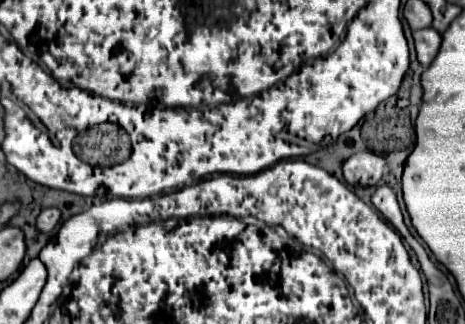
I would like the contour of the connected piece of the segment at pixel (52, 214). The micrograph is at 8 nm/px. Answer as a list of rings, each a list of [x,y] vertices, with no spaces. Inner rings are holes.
[[[44,209],[40,215],[38,215],[38,219],[36,219],[36,227],[38,227],[38,231],[42,231],[42,233],[50,233],[54,227],[56,227],[56,223],[58,223],[58,219],[60,219],[60,211],[58,209]]]

